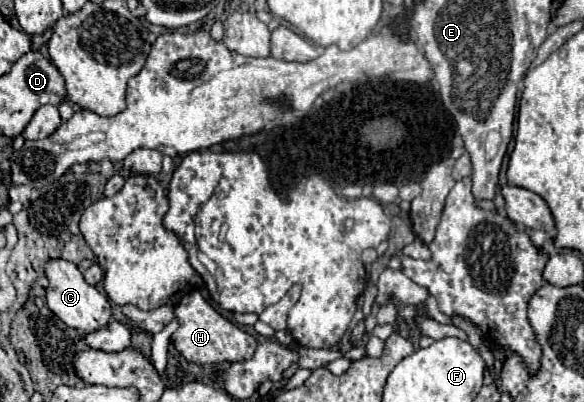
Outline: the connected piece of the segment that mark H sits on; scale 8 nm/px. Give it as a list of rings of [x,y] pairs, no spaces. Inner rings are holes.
[[[191,292],[181,298],[175,306],[175,316],[179,320],[179,328],[171,336],[171,344],[175,350],[187,360],[195,364],[219,364],[219,362],[239,362],[249,360],[257,348],[257,340],[239,330],[235,324],[225,320],[203,296],[201,292]]]

